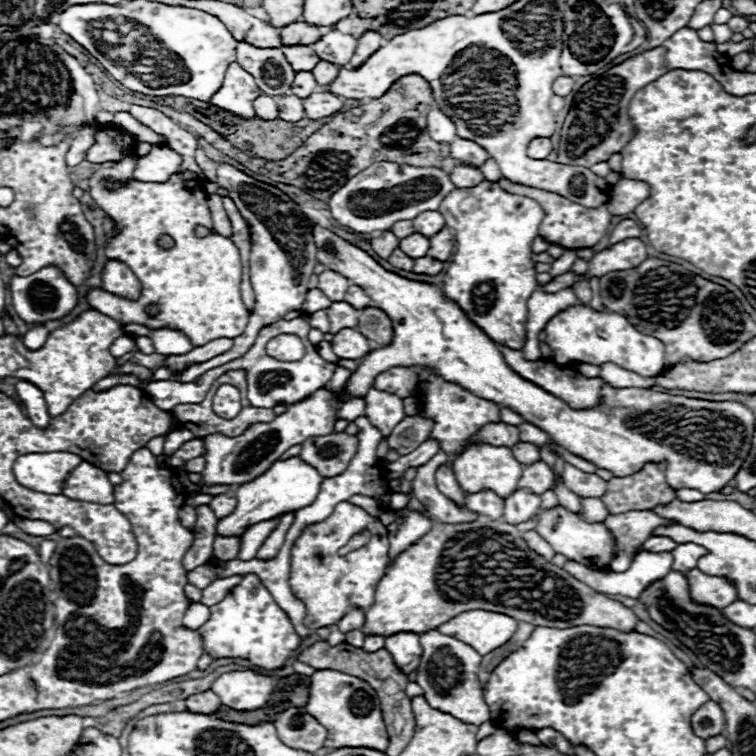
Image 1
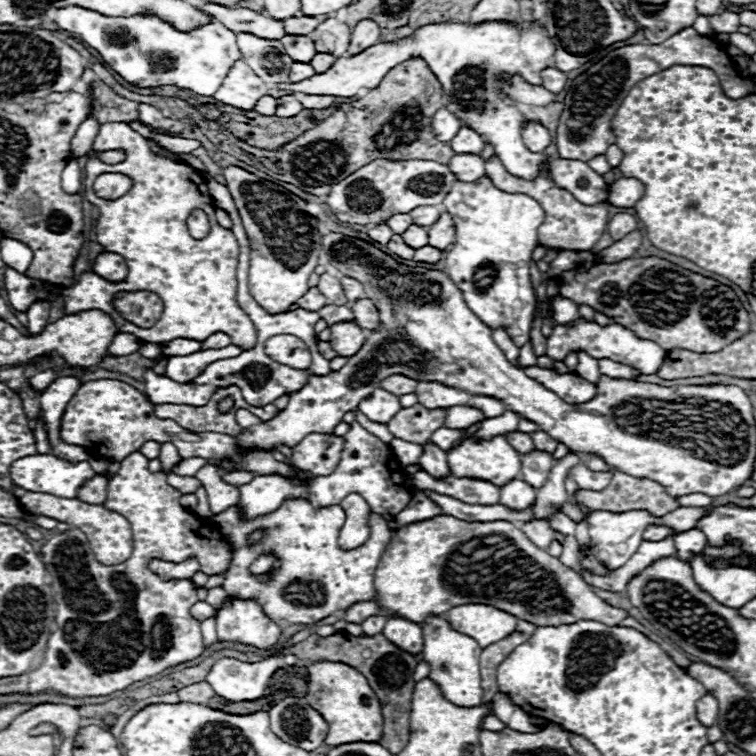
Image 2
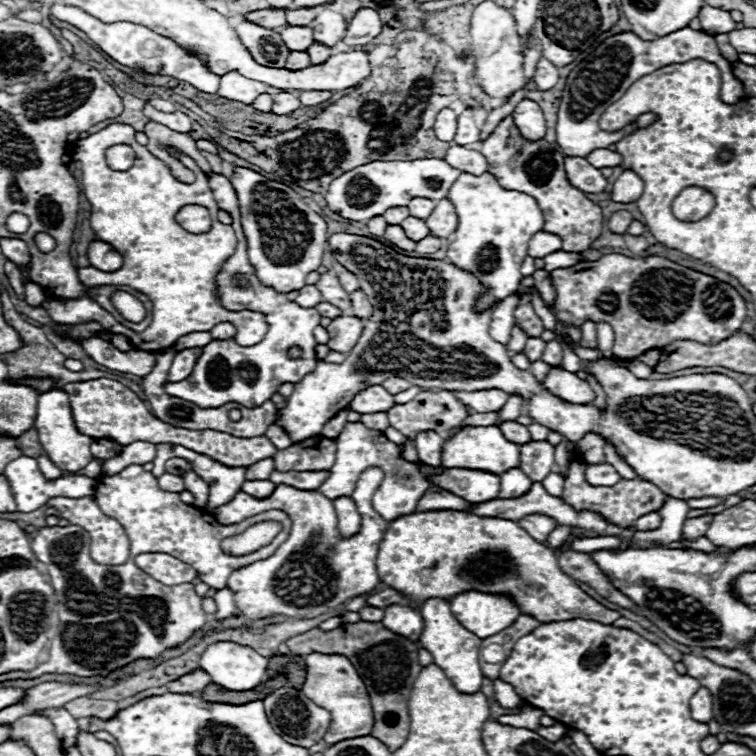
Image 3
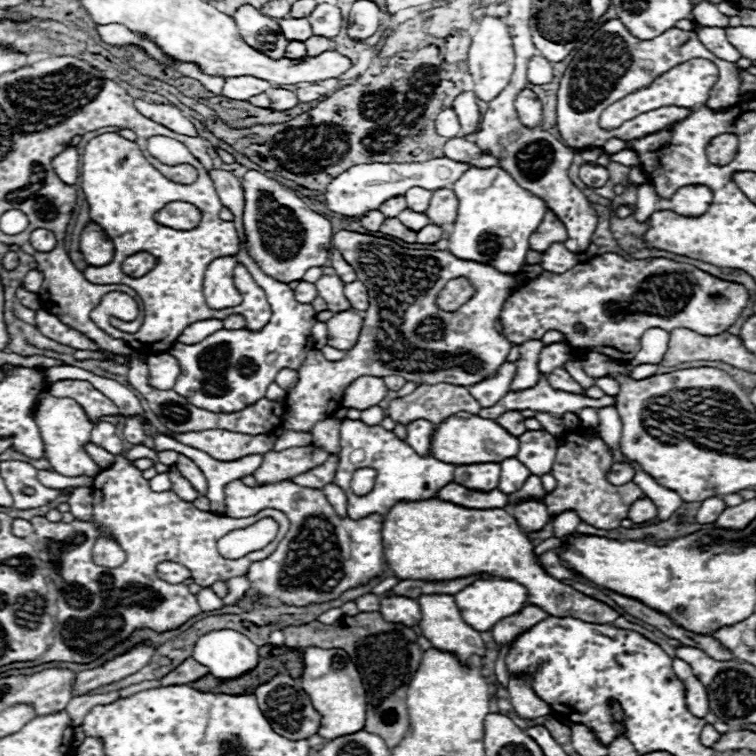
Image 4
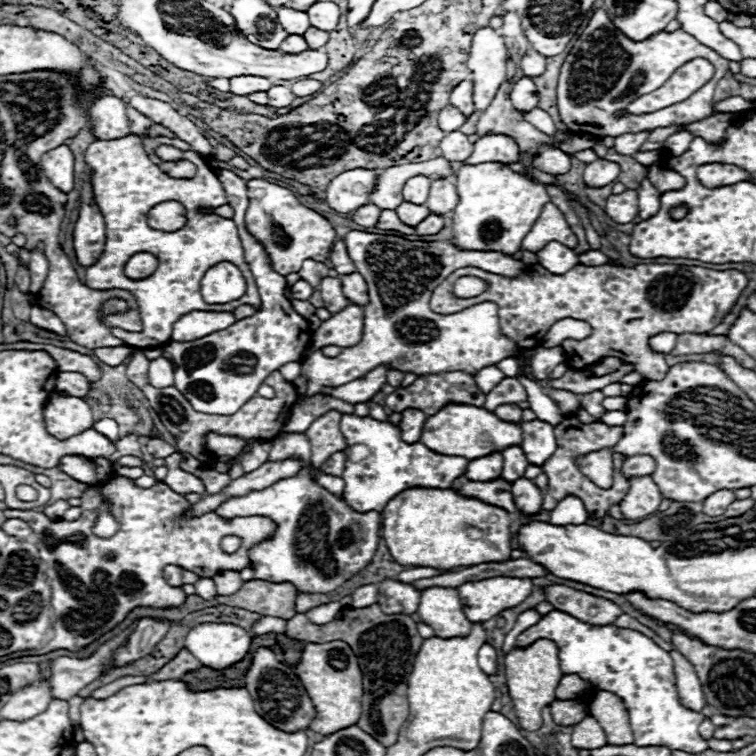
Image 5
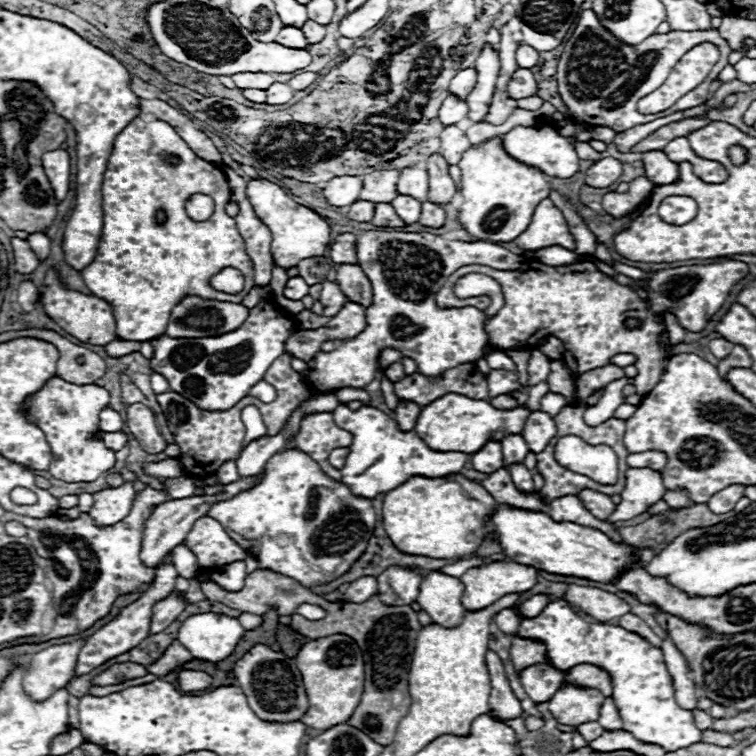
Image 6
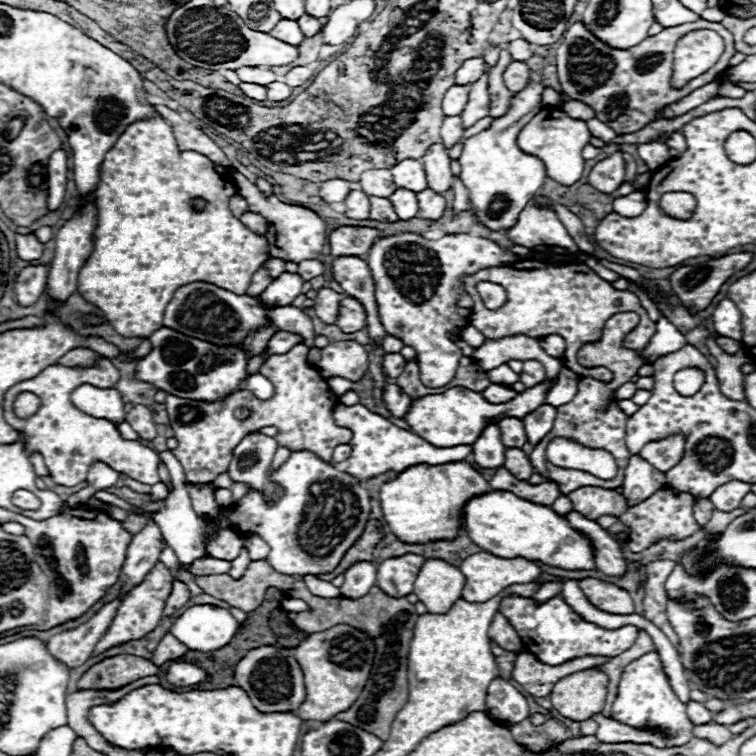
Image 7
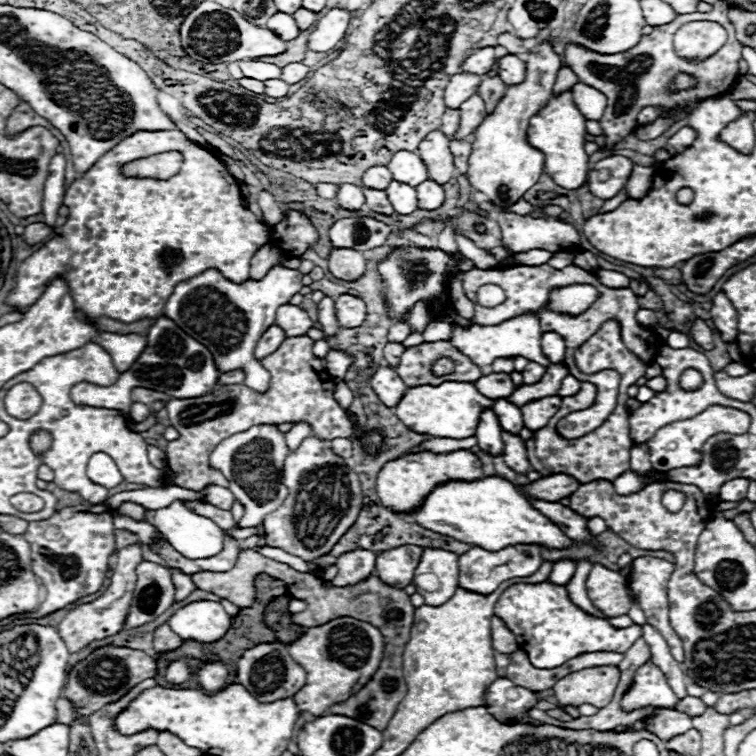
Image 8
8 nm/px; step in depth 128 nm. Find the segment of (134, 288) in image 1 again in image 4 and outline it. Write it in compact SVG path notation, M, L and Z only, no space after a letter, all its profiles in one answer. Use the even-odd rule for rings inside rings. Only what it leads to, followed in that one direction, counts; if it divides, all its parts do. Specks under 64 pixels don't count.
M90 222L80 236L80 250L90 266L106 266L114 258L114 248L104 230Z

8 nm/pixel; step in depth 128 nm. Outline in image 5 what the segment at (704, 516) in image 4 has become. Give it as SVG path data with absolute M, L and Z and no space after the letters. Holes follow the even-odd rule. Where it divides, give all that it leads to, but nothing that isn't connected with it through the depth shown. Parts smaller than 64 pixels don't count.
M718 490L718 492L714 492L712 496L708 496L704 502L702 502L702 512L706 514L706 516L722 516L724 512L726 512L726 508L734 502L736 498L734 498L734 492L732 490Z

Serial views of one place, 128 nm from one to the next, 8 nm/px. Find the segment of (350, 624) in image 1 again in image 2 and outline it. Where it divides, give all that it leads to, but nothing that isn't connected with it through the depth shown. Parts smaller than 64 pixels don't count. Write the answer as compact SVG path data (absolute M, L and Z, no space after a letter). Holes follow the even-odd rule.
M376 600L356 602L356 604L352 604L352 606L344 612L342 620L344 620L344 622L352 622L352 624L362 624L362 620L366 620L366 616L374 616L374 614L378 614L378 612L380 612L380 610L378 610Z

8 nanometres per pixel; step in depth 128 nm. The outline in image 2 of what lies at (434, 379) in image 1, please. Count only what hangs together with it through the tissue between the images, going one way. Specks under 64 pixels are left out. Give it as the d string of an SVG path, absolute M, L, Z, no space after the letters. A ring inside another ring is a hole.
M450 406L446 408L446 428L468 428L470 424L482 422L486 420L486 416L482 414L482 410L474 408L474 406Z

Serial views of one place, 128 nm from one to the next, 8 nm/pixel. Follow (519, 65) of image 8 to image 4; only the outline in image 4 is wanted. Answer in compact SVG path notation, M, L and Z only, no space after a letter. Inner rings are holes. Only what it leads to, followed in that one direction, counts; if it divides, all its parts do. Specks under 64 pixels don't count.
M524 88L518 98L516 98L516 112L518 112L518 120L522 120L522 124L534 128L542 124L542 104L536 98L536 94L528 88Z

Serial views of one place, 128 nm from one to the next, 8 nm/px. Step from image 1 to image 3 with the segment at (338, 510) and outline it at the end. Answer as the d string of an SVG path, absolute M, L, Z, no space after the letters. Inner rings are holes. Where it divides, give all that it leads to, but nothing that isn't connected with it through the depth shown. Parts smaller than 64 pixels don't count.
M278 484L274 494L264 500L256 500L248 496L246 492L238 492L230 504L224 504L214 512L214 518L220 524L238 524L250 516L256 516L266 510L282 510L290 516L292 520L292 530L286 542L278 546L278 550L260 562L252 562L244 568L238 568L234 574L230 574L228 588L234 592L234 602L238 610L252 618L270 618L270 616L290 616L290 618L316 618L332 608L338 608L340 604L348 602L354 596L364 596L380 586L378 570L376 570L376 554L380 548L380 542L384 538L384 532L388 528L388 522L378 516L378 512L372 510L372 516L362 516L362 530L360 534L352 536L350 540L342 540L338 532L338 522L336 522L336 510L332 506L332 500L324 498L320 492L300 492L296 488L290 488L286 484Z

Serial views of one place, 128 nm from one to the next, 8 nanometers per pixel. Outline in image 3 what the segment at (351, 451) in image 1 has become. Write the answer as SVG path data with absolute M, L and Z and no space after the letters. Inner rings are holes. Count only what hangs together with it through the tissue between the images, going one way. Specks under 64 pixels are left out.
M318 435L310 440L302 440L298 444L292 444L286 450L278 450L274 454L276 470L288 472L322 472L330 470L334 464L334 454L336 454L336 442Z

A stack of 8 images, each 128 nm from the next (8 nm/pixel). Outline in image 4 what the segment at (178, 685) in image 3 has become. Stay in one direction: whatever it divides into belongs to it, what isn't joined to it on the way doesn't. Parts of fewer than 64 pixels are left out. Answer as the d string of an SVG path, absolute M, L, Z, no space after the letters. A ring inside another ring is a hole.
M188 658L186 662L182 662L174 672L170 672L168 676L164 676L160 682L162 686L176 686L176 684L192 684L196 680L200 680L202 676L210 674L206 666L198 664L194 658Z

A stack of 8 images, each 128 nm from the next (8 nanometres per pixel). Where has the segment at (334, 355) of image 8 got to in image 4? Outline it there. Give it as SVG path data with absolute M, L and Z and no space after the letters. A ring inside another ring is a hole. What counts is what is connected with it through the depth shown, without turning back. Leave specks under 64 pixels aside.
M340 230L332 236L332 248L338 248L342 252L344 260L350 260L350 266L356 270L358 280L366 284L370 306L364 312L364 326L360 332L360 338L352 350L346 352L346 356L340 362L328 362L320 350L310 350L306 362L298 370L298 382L288 392L286 398L286 412L282 416L282 426L290 428L294 432L310 432L316 422L324 420L324 416L330 416L340 408L342 396L346 386L350 386L358 376L392 376L398 374L406 378L408 382L416 384L462 384L462 386L474 386L498 372L498 368L506 362L506 356L510 352L510 342L496 332L494 320L498 318L502 304L514 292L514 286L518 284L518 276L506 276L496 272L494 268L470 260L460 260L452 256L450 252L432 252L432 250L408 250L392 240L376 238L368 234L358 234L350 230ZM456 276L466 276L470 284L474 284L476 292L474 296L460 306L456 312L444 312L436 306L438 292L446 286L448 280Z

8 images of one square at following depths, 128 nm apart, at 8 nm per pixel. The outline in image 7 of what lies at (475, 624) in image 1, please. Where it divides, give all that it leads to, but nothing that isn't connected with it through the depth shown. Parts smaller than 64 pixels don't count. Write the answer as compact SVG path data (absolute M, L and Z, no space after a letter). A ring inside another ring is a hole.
M478 552L462 564L466 588L462 598L468 602L486 602L510 584L530 584L540 576L540 568L526 558L498 558L488 552Z

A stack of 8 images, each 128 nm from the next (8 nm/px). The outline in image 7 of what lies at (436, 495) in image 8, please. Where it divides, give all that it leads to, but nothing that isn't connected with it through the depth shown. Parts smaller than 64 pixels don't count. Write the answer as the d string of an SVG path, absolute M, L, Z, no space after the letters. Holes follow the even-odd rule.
M492 490L472 498L464 514L466 534L486 552L500 558L528 558L562 570L596 570L594 550L588 536L574 530L566 518L558 516L550 506L532 504L512 492Z

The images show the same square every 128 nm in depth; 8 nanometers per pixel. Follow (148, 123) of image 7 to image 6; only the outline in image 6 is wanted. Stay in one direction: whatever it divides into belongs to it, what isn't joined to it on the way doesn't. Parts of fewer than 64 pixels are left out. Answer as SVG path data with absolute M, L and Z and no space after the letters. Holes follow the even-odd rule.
M136 118L130 122L114 140L112 152L108 156L104 180L102 180L102 202L104 202L104 228L98 244L98 254L94 262L84 270L84 282L92 290L94 296L104 298L114 306L116 316L116 334L118 338L131 341L150 341L166 332L166 324L170 320L172 308L182 302L186 296L202 296L202 300L226 300L240 304L242 298L254 288L252 282L252 262L246 254L244 240L236 228L234 218L224 212L226 202L230 202L230 186L220 168L198 158L188 144L176 134L176 130L162 122L144 122ZM162 154L178 154L182 164L170 166L162 160ZM192 194L206 194L216 200L216 212L204 220L194 222L186 216L184 204ZM156 210L166 210L168 222L156 224ZM226 266L234 266L244 274L244 290L242 294L218 294L210 288L208 280Z

